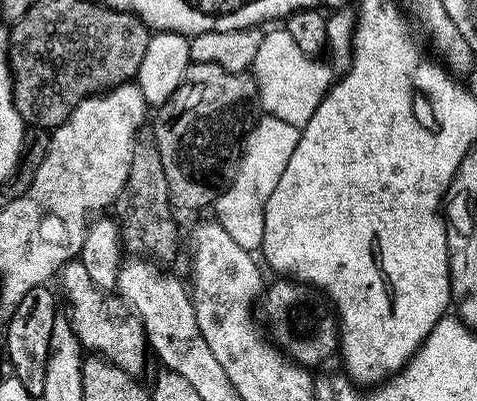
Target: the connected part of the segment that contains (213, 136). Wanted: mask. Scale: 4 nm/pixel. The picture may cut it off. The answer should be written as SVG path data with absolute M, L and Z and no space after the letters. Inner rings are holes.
M191 63L186 71L185 80L175 91L174 94L161 107L157 109L158 117L154 120L154 129L152 135L156 146L160 150L160 163L164 166L164 178L168 178L168 186L170 187L170 203L175 209L182 208L206 208L209 209L214 201L218 199L220 193L229 184L231 175L238 163L242 159L242 145L246 142L246 136L254 129L254 121L259 115L260 105L258 103L258 83L254 80L253 75L249 71L245 72L229 72L215 64L195 64Z

